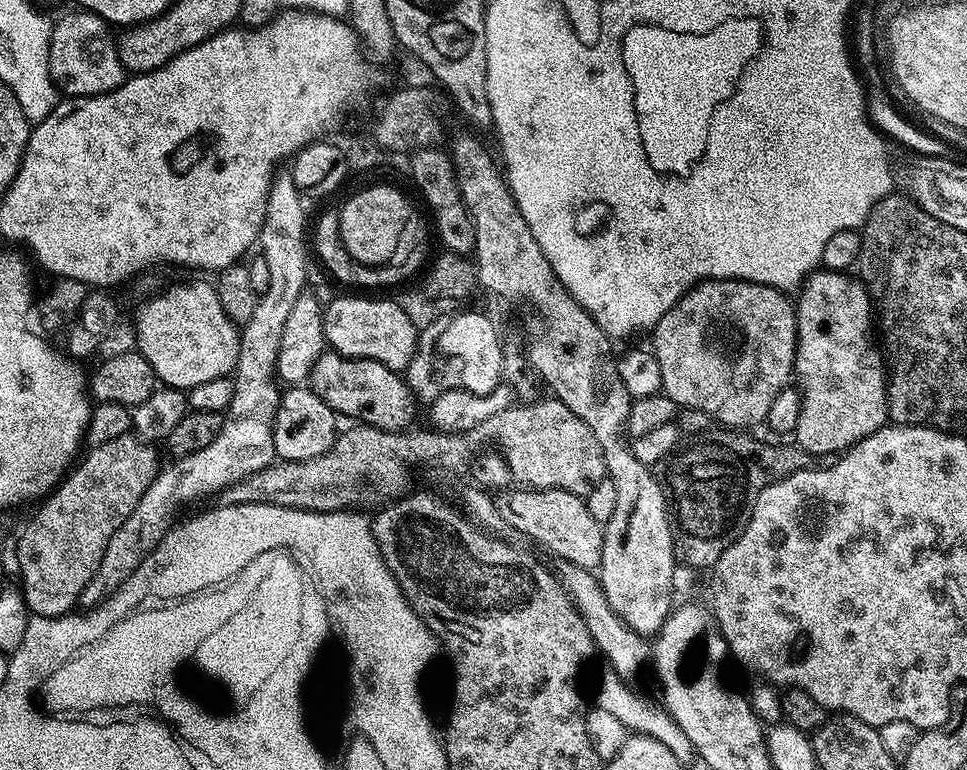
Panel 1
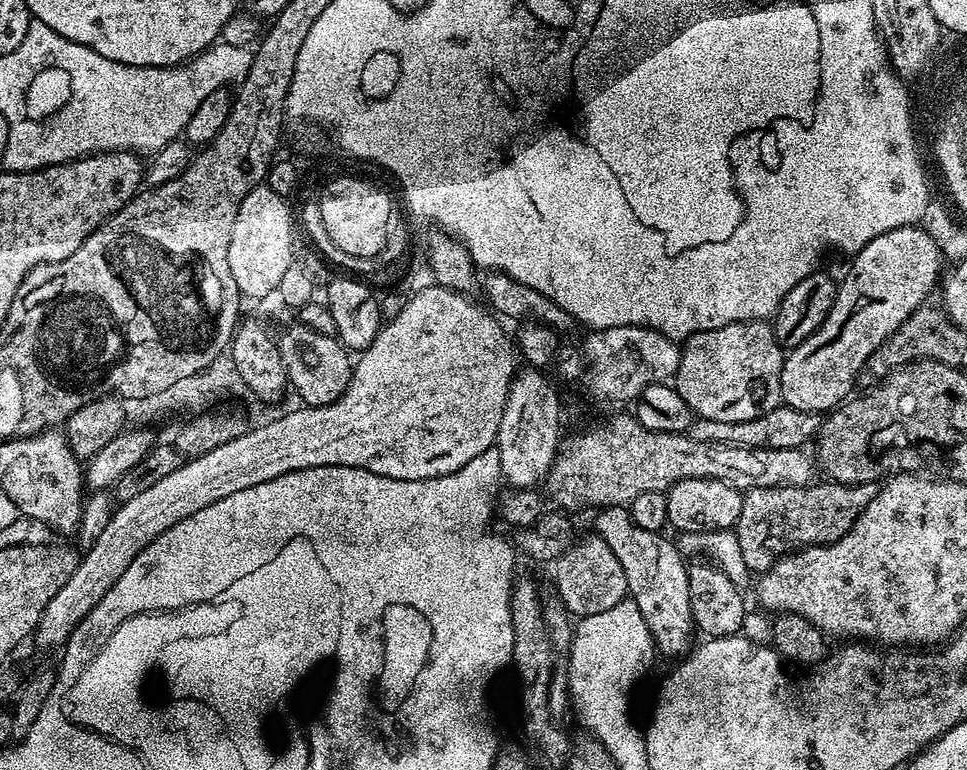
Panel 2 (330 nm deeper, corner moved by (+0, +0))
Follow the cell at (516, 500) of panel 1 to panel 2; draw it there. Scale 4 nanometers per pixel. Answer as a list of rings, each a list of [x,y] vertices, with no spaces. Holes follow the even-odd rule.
[[[589,534],[588,537],[577,539],[572,547],[567,548],[555,561],[556,586],[554,592],[573,617],[591,618],[594,614],[602,614],[602,610],[610,610],[618,606],[628,596],[628,579],[622,570],[622,562],[614,558],[614,550],[606,546],[602,537]]]

